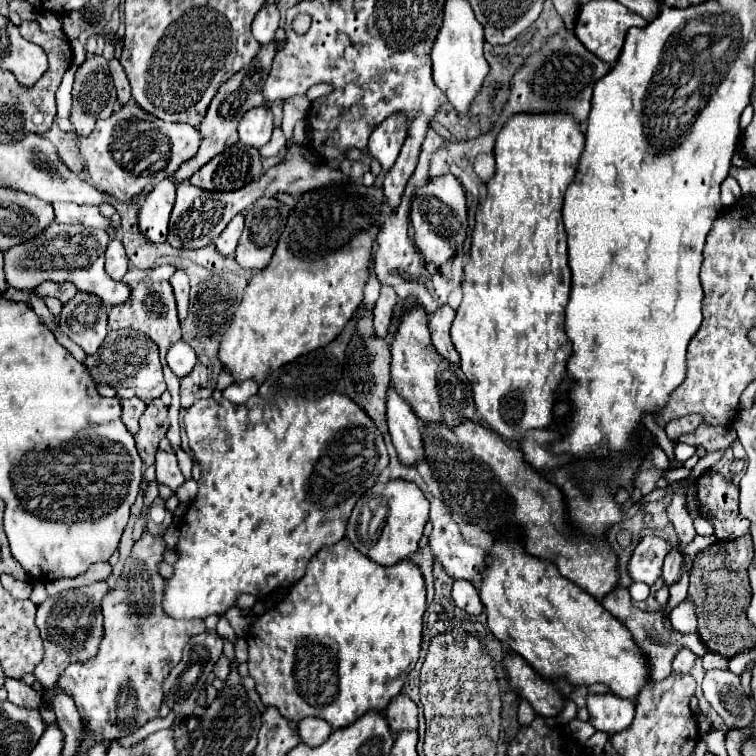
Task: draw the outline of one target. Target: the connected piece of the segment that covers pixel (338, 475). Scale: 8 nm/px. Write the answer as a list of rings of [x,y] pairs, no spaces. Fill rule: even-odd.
[[[326,394],[324,398],[316,402],[308,402],[304,398],[288,398],[276,404],[268,404],[260,396],[252,396],[244,404],[232,404],[228,400],[222,400],[222,404],[218,404],[214,402],[214,398],[204,398],[204,400],[196,400],[194,406],[186,412],[184,424],[186,424],[186,434],[190,440],[190,450],[202,468],[202,476],[198,480],[198,494],[188,506],[184,520],[180,524],[180,536],[178,536],[178,546],[176,546],[178,560],[174,564],[172,578],[168,578],[166,588],[164,588],[162,604],[164,604],[166,614],[172,618],[204,620],[210,614],[222,616],[226,614],[226,610],[236,606],[236,598],[240,594],[254,594],[256,598],[262,598],[280,586],[292,586],[296,580],[304,576],[306,564],[320,548],[332,546],[344,538],[346,522],[350,518],[354,504],[372,484],[376,484],[380,472],[388,466],[388,454],[386,454],[382,434],[376,430],[374,422],[362,412],[362,408],[358,408],[344,394]]]

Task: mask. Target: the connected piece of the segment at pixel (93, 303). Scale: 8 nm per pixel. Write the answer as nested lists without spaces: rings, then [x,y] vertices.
[[[78,292],[68,304],[62,306],[60,326],[66,336],[90,356],[106,338],[106,318],[108,314],[100,298]]]

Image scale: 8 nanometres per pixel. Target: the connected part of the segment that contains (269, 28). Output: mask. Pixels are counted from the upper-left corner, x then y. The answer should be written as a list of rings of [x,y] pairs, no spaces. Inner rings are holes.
[[[266,4],[258,10],[254,22],[252,22],[252,34],[260,44],[268,44],[274,38],[274,32],[278,30],[280,12],[276,4]]]

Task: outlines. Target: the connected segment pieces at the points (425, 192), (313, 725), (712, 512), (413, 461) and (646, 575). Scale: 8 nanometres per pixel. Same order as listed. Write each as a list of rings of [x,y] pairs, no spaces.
[[[444,174],[416,188],[410,204],[410,222],[414,228],[414,244],[422,252],[424,260],[436,266],[450,262],[450,258],[456,254],[456,248],[464,242],[468,228],[466,196],[458,178],[452,174]]]
[[[304,718],[298,722],[300,742],[304,742],[308,746],[324,744],[324,740],[330,736],[330,732],[332,732],[332,728],[328,728],[328,722],[324,722],[320,718]]]
[[[708,470],[698,482],[700,514],[706,516],[718,540],[736,540],[748,534],[750,522],[738,512],[738,488],[724,476]]]
[[[392,386],[388,388],[388,428],[392,444],[398,452],[398,460],[404,466],[416,466],[420,460],[424,460],[420,422]]]
[[[654,534],[644,536],[640,540],[640,544],[636,546],[636,550],[630,558],[630,564],[628,564],[632,580],[654,584],[660,578],[662,562],[670,550],[672,550],[672,546],[666,540],[654,536]]]

